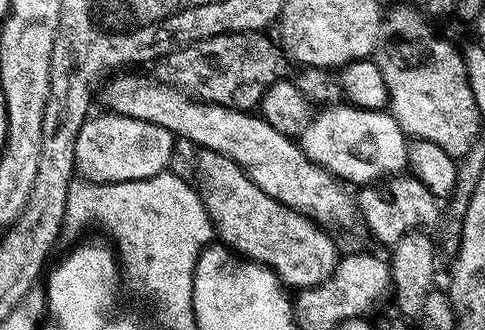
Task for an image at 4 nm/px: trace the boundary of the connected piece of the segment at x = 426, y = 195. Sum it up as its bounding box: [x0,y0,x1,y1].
[355,175,442,247]

